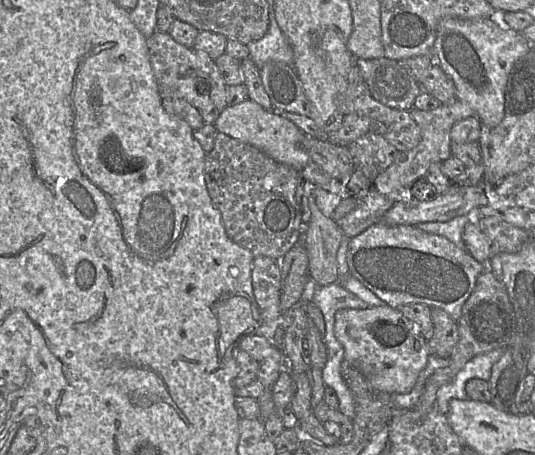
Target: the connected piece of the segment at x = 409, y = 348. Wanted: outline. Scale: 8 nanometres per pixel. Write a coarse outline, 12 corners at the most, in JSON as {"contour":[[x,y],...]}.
{"contour":[[389,305],[340,309],[344,359],[375,391],[409,393],[429,360]]}

